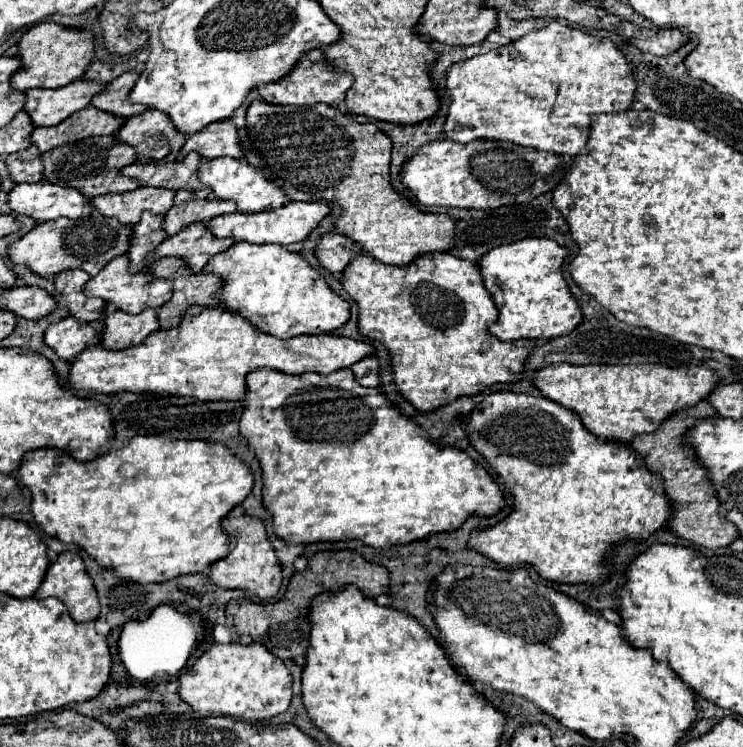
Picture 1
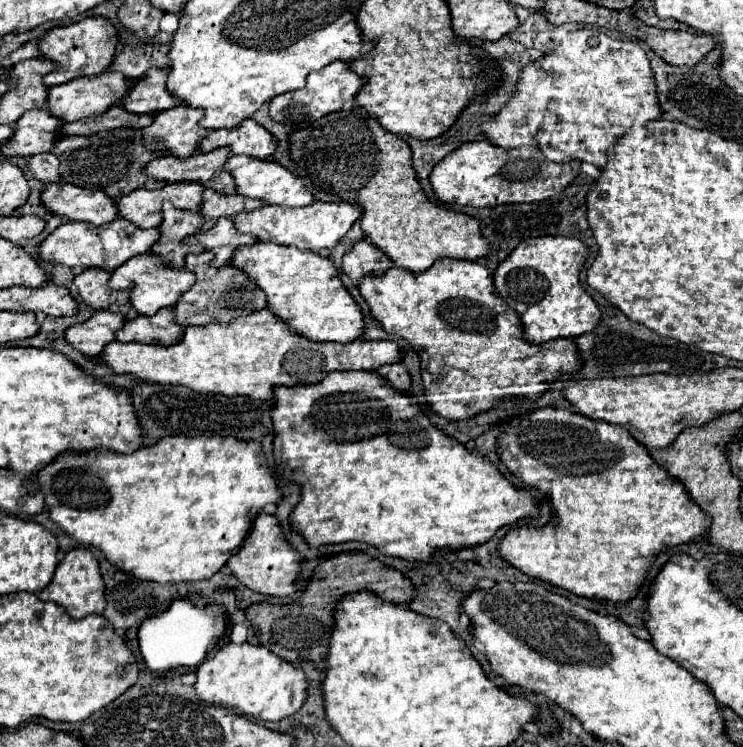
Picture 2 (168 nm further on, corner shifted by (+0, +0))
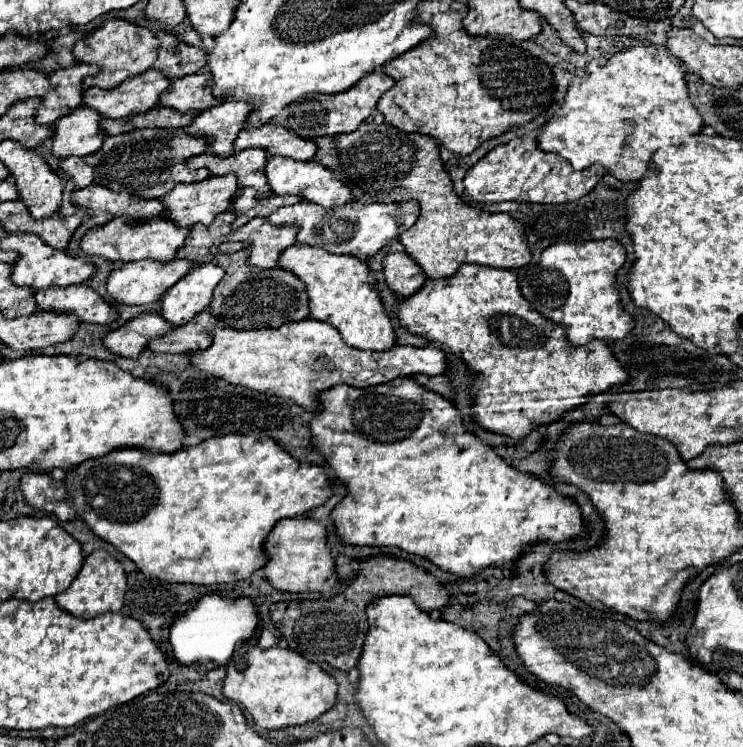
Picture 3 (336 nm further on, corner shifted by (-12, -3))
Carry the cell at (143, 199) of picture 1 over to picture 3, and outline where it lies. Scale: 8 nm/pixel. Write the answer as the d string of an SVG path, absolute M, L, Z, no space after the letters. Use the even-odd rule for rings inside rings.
M212 176L204 182L196 182L196 184L178 184L172 192L168 192L168 196L162 196L160 202L164 204L164 218L170 220L172 224L180 226L180 228L190 228L196 222L202 224L212 224L214 216L220 212L226 212L232 198L238 192L238 182L236 176Z

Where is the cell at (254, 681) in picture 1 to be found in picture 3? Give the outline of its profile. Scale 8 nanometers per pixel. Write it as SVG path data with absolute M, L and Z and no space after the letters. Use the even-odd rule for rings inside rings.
M258 646L248 648L242 654L240 660L232 660L228 664L224 686L222 686L222 694L228 700L232 700L232 702L240 704L242 708L246 708L252 714L254 722L260 728L266 728L266 730L278 730L278 728L284 728L284 726L306 724L306 722L316 720L320 714L324 714L328 708L332 708L332 704L336 700L336 692L338 692L336 680L332 676L328 676L318 664L308 662L298 652L278 648L278 646L268 648L268 650L262 650Z

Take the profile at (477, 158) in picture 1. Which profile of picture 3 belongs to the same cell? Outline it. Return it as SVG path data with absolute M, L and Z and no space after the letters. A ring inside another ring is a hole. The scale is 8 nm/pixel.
M514 138L508 144L500 144L480 158L464 176L464 194L474 202L496 204L496 202L538 202L538 204L564 204L574 202L590 192L598 180L606 174L604 166L594 164L576 172L562 156L544 152L538 148L534 138Z

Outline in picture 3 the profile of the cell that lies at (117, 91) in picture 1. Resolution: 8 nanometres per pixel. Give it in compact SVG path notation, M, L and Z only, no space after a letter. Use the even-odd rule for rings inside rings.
M208 72L202 74L190 74L172 80L170 88L164 90L164 96L160 96L160 106L170 106L178 112L192 112L192 110L206 110L222 100L216 98L210 88L206 88Z

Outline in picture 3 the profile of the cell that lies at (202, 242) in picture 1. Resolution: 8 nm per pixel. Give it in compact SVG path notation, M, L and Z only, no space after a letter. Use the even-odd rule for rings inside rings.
M254 218L236 232L240 242L248 244L248 264L258 268L274 268L278 254L294 244L296 228L280 228L266 222L266 218Z

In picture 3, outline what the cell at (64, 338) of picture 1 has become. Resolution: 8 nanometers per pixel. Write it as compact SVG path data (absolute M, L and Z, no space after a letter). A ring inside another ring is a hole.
M144 312L132 320L128 320L124 326L110 330L104 338L102 344L118 356L126 356L126 358L136 358L146 344L156 338L162 336L166 332L170 332L174 326L168 324L166 320L162 320L160 314L152 314L152 312Z

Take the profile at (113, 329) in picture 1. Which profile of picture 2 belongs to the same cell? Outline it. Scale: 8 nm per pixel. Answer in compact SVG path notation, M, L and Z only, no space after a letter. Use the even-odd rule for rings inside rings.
M162 309L160 313L156 313L156 317L144 317L144 315L138 315L136 319L128 319L126 325L118 331L118 341L122 343L154 343L154 345L172 345L172 343L178 343L184 335L184 327L178 325L174 321L174 309Z

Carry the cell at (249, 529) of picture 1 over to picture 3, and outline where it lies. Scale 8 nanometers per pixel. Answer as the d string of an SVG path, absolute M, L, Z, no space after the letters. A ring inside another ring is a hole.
M296 516L276 522L264 542L264 552L264 576L276 590L290 594L310 594L330 592L338 584L338 576L334 574L334 558L330 556L330 548L326 546L326 528L318 520Z

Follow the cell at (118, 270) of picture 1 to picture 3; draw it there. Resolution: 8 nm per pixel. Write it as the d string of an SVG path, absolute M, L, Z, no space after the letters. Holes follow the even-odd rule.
M198 264L188 270L188 274L160 298L164 320L168 320L172 326L180 326L192 320L194 314L206 310L212 300L212 290L222 276L224 270L214 264Z

